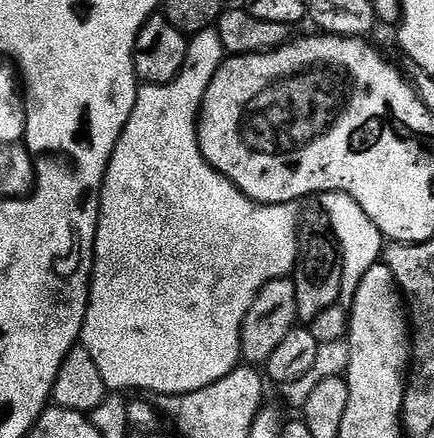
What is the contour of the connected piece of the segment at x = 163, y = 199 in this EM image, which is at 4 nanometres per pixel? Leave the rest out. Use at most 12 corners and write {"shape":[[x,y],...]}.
{"shape":[[224,59],[139,91],[81,337],[108,390],[183,395],[299,259],[301,212],[209,166]]}

